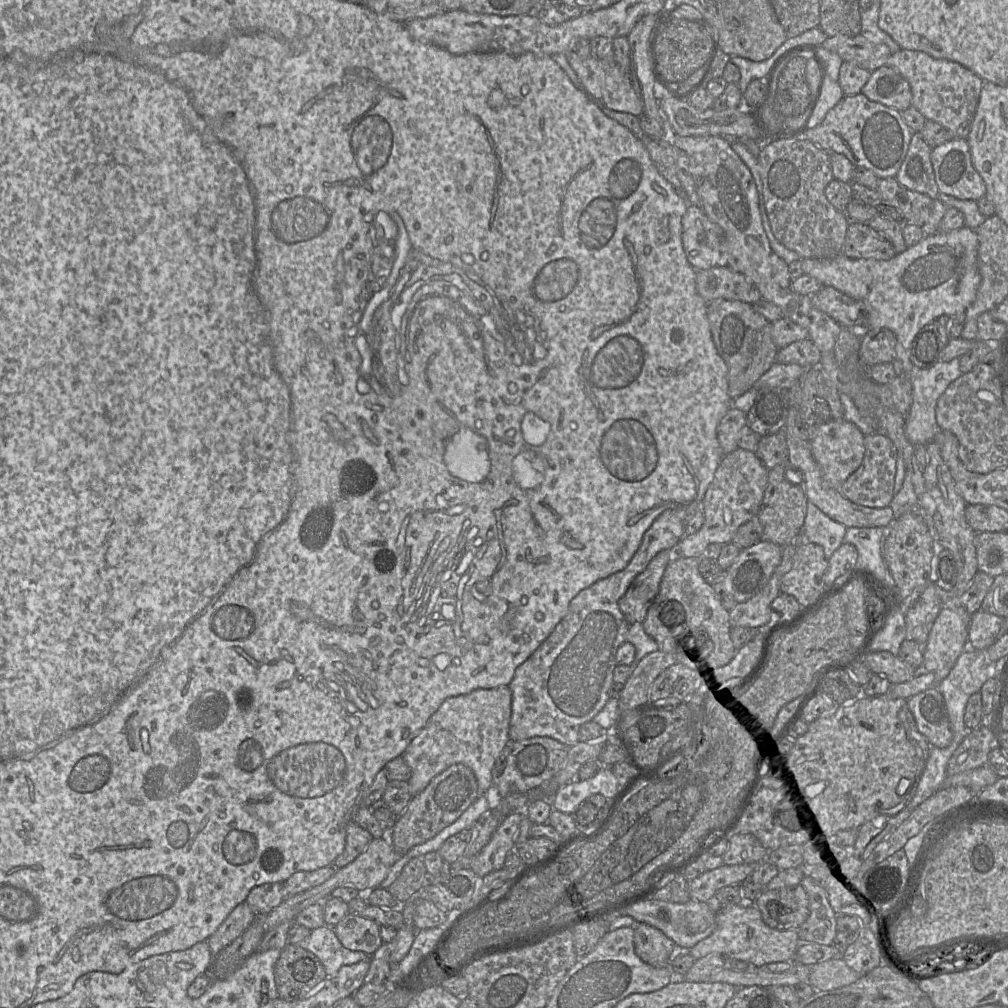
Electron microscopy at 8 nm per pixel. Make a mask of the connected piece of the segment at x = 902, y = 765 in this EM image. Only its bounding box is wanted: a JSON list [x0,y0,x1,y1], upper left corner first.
[786,694,931,834]

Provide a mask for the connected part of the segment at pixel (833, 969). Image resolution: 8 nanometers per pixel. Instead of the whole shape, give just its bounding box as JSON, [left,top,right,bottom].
[809,957,861,992]

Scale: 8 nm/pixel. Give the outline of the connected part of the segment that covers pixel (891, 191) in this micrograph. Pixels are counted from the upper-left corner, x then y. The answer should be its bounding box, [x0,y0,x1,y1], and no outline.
[878,178,947,236]

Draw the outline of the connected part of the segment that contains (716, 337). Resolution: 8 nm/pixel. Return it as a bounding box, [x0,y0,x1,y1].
[707,299,779,400]

